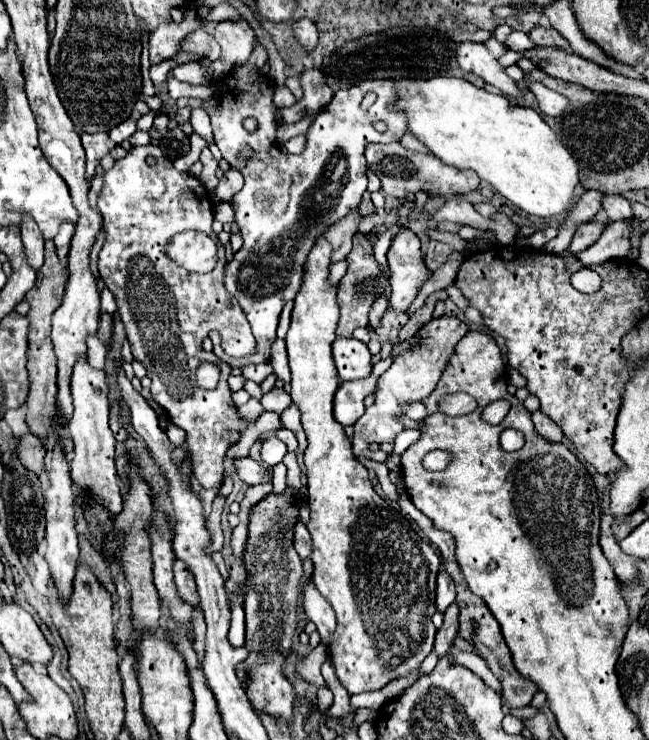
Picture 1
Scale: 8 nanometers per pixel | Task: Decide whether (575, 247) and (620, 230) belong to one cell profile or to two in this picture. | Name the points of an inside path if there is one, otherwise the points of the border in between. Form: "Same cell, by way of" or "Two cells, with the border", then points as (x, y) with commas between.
Two cells, with the border (577, 254), (591, 247), (593, 243), (596, 243), (601, 238), (601, 235), (603, 234), (603, 231), (607, 228), (608, 223)

